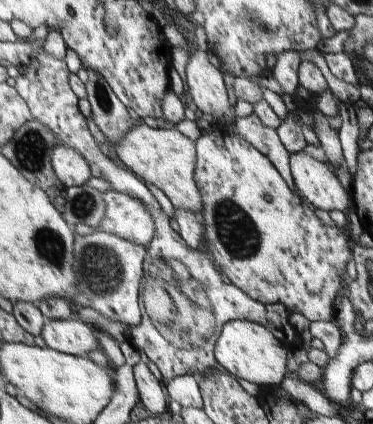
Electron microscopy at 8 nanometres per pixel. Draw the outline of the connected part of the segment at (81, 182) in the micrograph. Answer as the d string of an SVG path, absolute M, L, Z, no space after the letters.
M57 145L53 148L51 161L55 173L65 187L86 187L92 175L88 161L72 147Z

